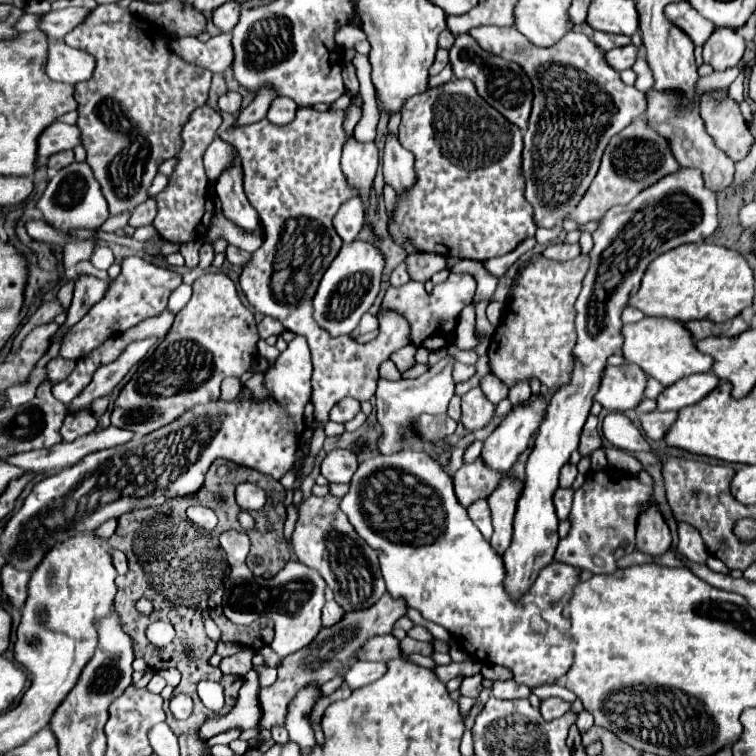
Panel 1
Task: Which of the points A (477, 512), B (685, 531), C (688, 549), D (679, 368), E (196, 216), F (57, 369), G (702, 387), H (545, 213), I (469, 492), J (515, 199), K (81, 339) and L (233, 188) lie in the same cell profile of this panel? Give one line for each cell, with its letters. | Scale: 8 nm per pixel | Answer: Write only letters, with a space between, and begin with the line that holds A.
A
B C
D
E
F
G
H
I
J
K
L

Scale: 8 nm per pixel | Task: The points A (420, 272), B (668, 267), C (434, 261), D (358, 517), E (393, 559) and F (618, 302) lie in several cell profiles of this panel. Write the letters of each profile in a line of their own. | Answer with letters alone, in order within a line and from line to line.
A C
B
D E
F

